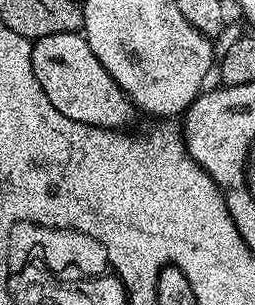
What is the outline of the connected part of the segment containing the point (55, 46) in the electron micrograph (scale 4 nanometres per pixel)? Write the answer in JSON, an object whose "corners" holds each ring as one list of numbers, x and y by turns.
{"corners":[[60,33,38,37,33,41,33,70,43,87,51,107,67,119,87,123,100,129,124,130,135,114,135,106,119,83,111,79,107,67,95,59,91,47,81,33]]}

